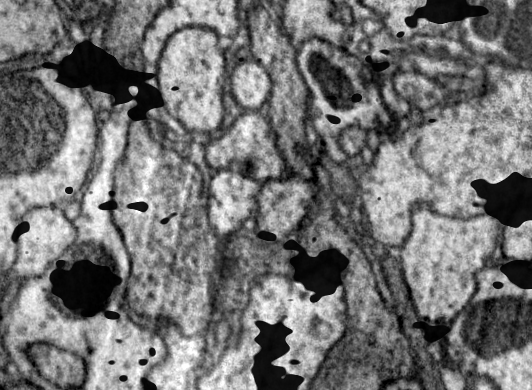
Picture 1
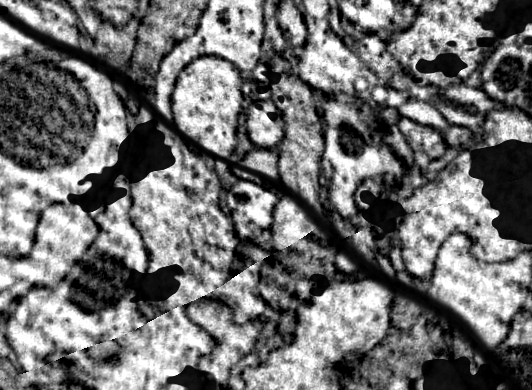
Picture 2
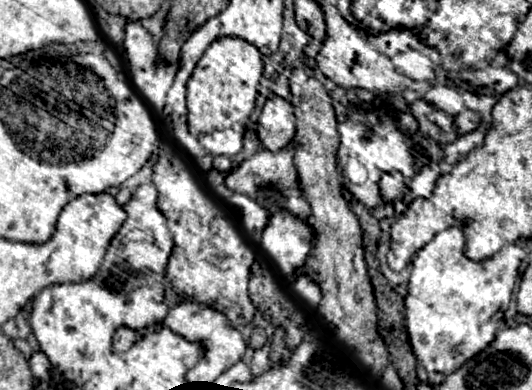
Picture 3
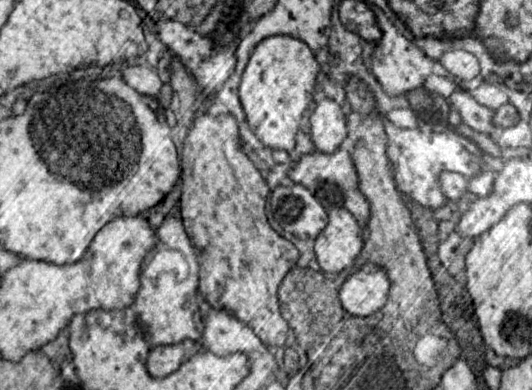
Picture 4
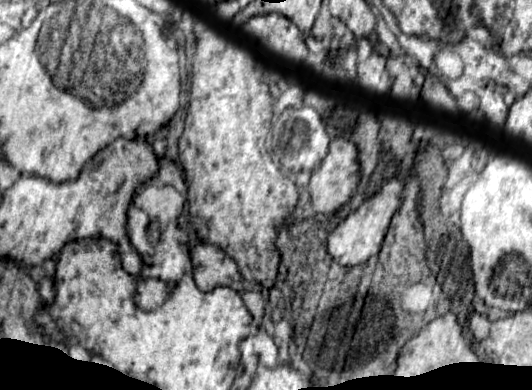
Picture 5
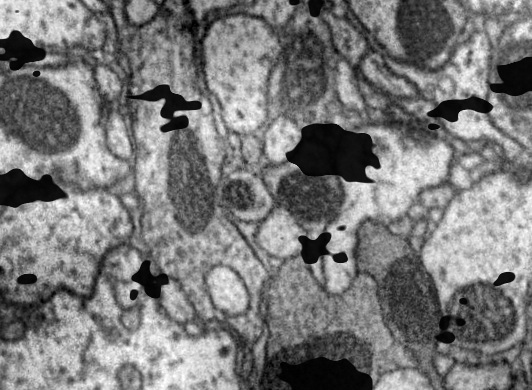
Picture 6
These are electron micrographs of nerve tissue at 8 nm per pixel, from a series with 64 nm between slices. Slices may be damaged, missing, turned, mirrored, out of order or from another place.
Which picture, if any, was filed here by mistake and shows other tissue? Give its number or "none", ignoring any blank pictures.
none

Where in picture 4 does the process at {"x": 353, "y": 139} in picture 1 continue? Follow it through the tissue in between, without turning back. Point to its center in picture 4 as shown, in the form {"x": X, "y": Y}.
{"x": 455, "y": 186}

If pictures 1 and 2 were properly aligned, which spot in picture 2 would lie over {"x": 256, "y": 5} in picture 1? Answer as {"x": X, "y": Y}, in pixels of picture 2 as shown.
{"x": 273, "y": 45}

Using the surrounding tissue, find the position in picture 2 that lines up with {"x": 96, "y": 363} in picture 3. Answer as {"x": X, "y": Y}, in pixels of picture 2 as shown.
{"x": 110, "y": 355}

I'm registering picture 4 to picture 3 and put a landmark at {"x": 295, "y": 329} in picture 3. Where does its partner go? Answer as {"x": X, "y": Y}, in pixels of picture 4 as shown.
{"x": 323, "y": 354}

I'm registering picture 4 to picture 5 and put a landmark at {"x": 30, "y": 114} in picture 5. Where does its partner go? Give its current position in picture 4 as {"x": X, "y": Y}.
{"x": 28, "y": 196}

